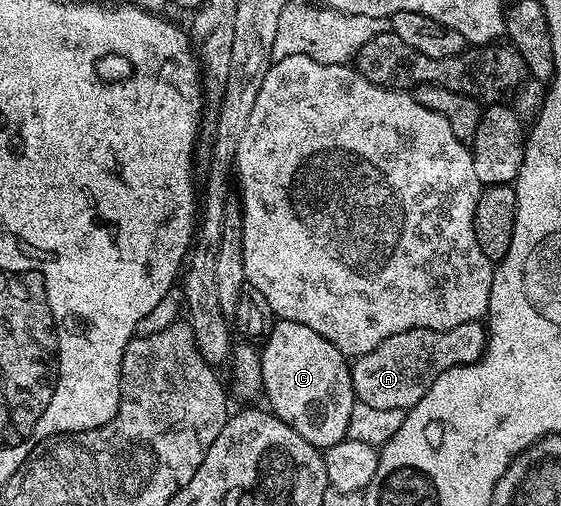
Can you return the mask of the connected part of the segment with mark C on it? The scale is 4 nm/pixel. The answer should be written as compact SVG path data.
M293 320L276 321L262 343L261 353L263 392L271 413L320 451L326 452L333 444L343 441L357 401L351 366L345 355L329 344L325 336L317 336L313 328L305 328L305 324Z

